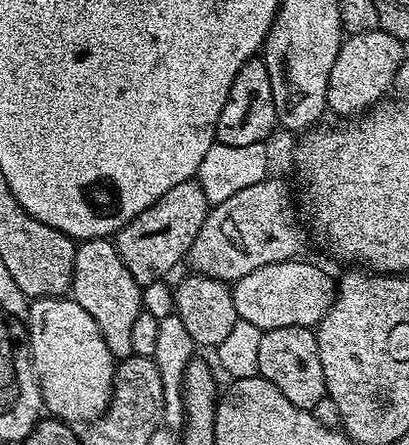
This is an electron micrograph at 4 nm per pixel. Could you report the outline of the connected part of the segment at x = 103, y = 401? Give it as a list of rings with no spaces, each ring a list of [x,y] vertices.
[[[40,297],[30,302],[27,311],[27,340],[31,346],[31,363],[39,379],[39,390],[43,393],[46,412],[61,421],[98,422],[111,402],[111,388],[115,385],[117,359],[109,351],[97,323],[73,299],[67,297]]]

